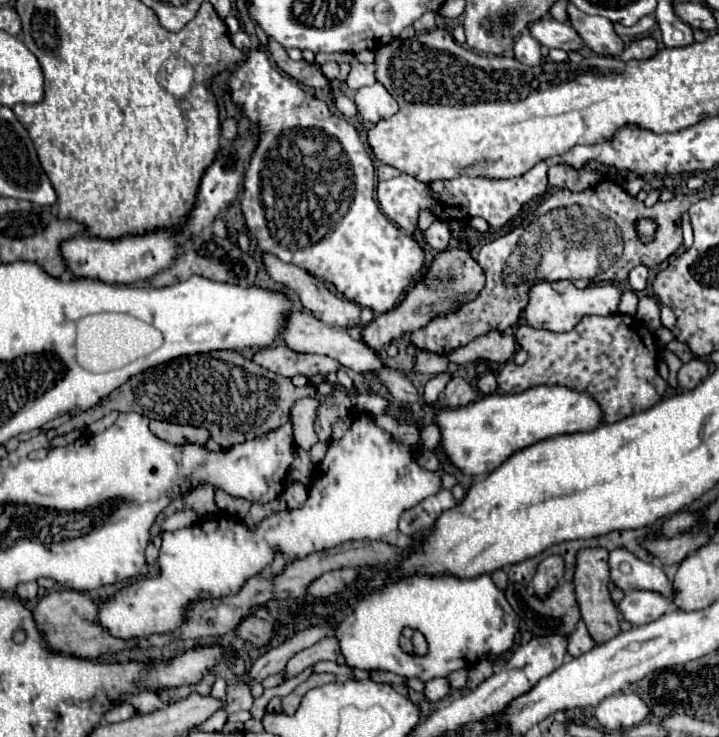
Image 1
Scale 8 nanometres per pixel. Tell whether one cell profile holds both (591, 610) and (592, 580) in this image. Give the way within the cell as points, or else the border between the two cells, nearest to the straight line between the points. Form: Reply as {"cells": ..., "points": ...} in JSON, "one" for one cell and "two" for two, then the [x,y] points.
{"cells":"one","points":[[593,610]]}

